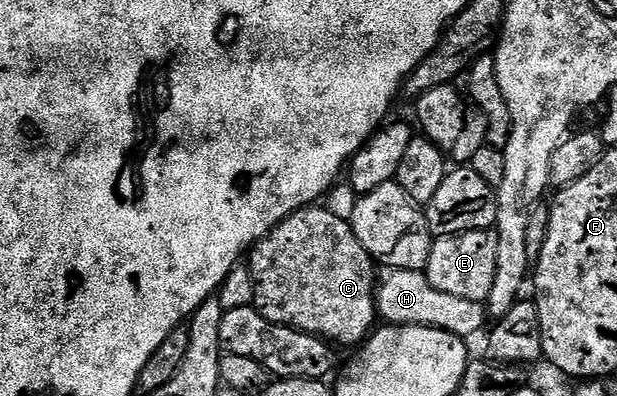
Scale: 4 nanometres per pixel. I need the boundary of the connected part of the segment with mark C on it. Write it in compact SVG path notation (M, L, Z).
M324 206L302 208L298 212L293 212L287 220L279 222L263 240L258 241L250 249L248 253L248 267L252 274L252 282L254 283L253 307L257 308L258 313L268 322L283 324L285 328L295 328L297 332L306 332L310 336L321 336L323 340L333 342L335 345L361 345L376 328L376 323L374 323L378 316L378 305L376 303L376 261L374 257L368 254L368 250L364 250L364 246L360 246L360 238L356 238L356 234L351 230L350 221L336 218L336 214L332 214Z

